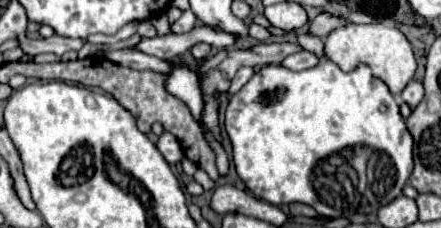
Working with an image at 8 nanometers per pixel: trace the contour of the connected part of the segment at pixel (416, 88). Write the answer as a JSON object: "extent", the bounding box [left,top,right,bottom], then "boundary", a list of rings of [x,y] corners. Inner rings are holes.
{"extent":[401,81,423,109],"boundary":[[[409,81],[407,83],[407,87],[403,89],[403,93],[401,93],[401,99],[405,101],[405,103],[409,103],[409,107],[411,109],[415,109],[417,105],[419,105],[419,101],[423,99],[423,83],[421,81]]]}

